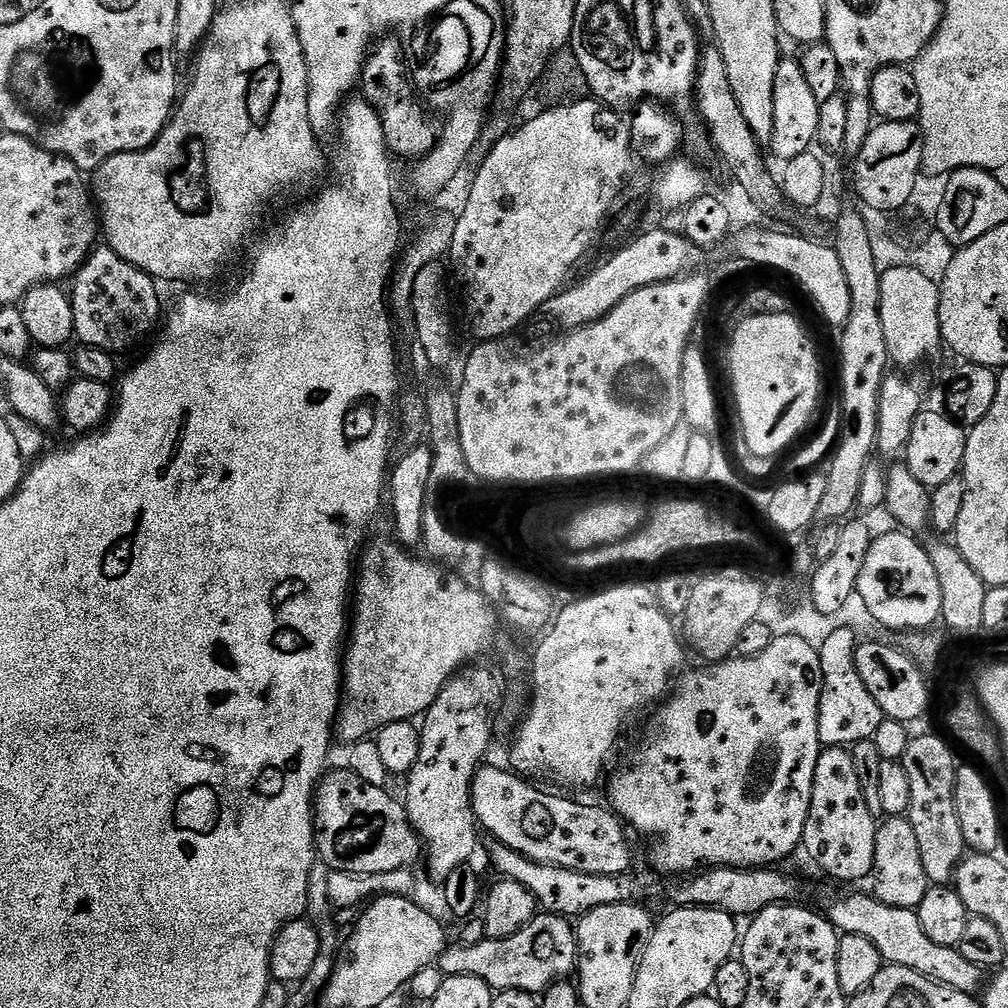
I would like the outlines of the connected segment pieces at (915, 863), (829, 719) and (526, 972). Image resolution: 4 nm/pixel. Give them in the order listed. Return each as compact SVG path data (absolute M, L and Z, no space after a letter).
M889 816L877 827L872 871L876 880L874 895L886 906L915 910L919 908L922 898L926 898L930 885L926 870L922 870L922 850L918 850L914 826L910 826L905 817Z
M836 628L824 641L819 641L822 666L822 690L818 706L818 738L824 748L848 748L875 737L878 726L886 719L884 711L874 702L874 694L866 690L866 682L856 669L858 639L848 628Z
M537 914L518 934L505 940L485 938L474 946L459 942L445 947L438 967L444 976L482 978L496 992L543 993L553 984L577 971L576 930L571 919L551 914Z

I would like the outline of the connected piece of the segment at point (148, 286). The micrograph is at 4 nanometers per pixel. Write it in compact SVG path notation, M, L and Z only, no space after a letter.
M105 244L97 245L92 250L81 264L79 271L75 273L71 284L75 339L80 340L81 345L113 354L128 352L131 348L138 347L156 327L156 331L161 327L162 312L160 316L160 292L156 289L159 288L157 281L144 271L130 265L125 259L118 257L118 254Z

